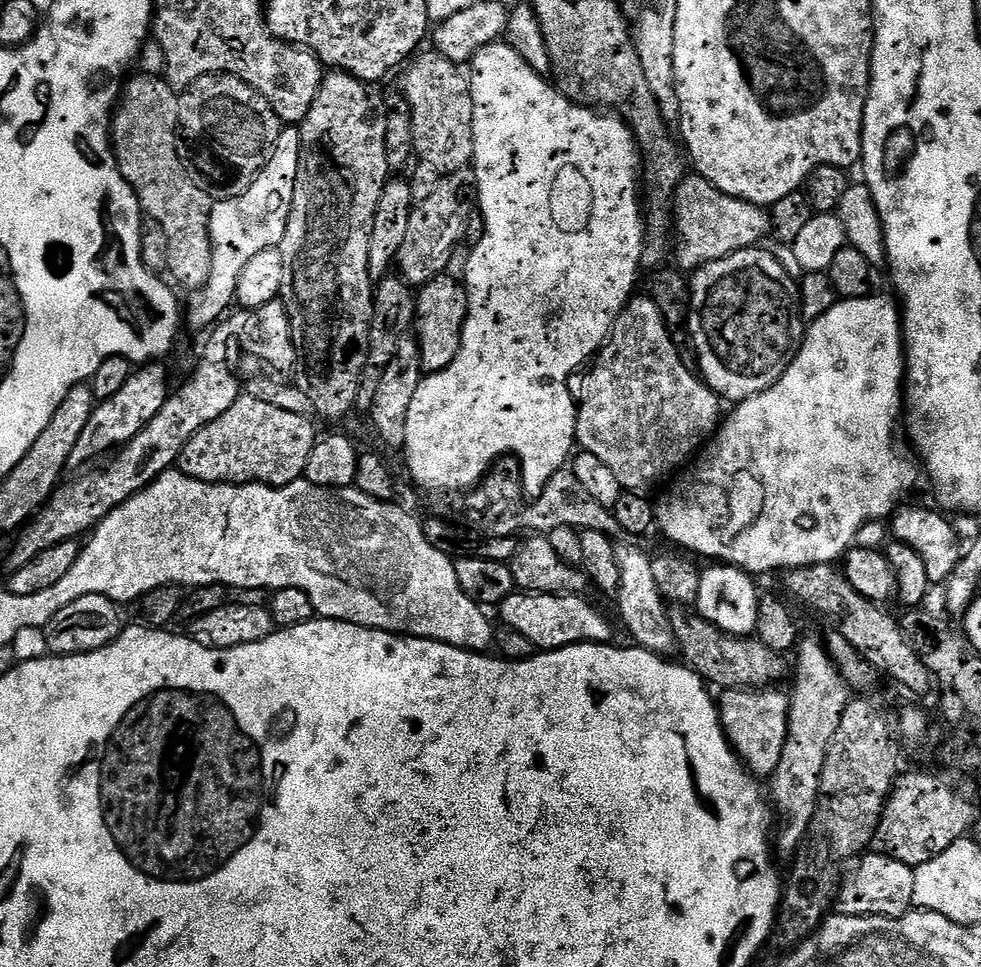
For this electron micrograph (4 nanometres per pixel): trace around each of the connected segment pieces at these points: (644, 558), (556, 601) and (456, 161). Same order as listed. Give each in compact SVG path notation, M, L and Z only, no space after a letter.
M617 543L616 562L620 585L614 597L616 608L620 611L620 620L624 628L633 636L635 643L655 656L671 657L677 651L674 630L670 626L669 605L664 595L658 590L658 582L654 582L654 566L652 556L632 544Z
M511 592L498 605L499 623L506 628L526 634L537 650L565 648L571 644L606 644L613 639L612 624L580 594L538 594L537 592Z
M435 50L419 56L403 69L402 86L413 120L415 155L436 167L441 174L451 174L469 167L474 154L474 106L470 80L465 73L464 76L460 73L463 72L461 65L450 62Z

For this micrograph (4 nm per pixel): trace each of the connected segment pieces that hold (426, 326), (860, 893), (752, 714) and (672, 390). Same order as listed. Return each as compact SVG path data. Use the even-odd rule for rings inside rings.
M436 276L430 283L423 285L416 296L416 319L414 339L420 347L420 357L425 373L441 372L458 358L462 346L464 323L468 317L468 294L463 285L448 276Z
M864 854L845 871L840 881L840 893L836 896L835 911L842 916L905 916L913 911L914 869L906 862L898 862L893 856Z
M776 686L763 690L724 690L718 696L720 725L744 767L757 778L770 778L778 770L782 758L782 746L786 746L788 729L787 691L779 692Z
M640 295L629 300L628 305L621 310L620 316L616 320L616 325L612 328L612 334L608 338L608 343L600 349L598 355L595 357L594 363L591 365L591 368L593 367L592 373L585 378L584 385L581 386L580 392L578 388L576 444L579 445L583 451L594 454L594 458L599 458L604 465L610 466L610 471L614 474L614 478L618 478L618 482L623 491L648 494L651 493L650 490L655 484L662 483L661 485L663 485L669 477L679 473L681 469L703 449L704 445L715 436L717 428L719 428L722 423L722 411L720 412L722 401L693 369L693 373L688 369L686 361L680 360L680 352L676 349L675 342L672 341L673 333L666 326L662 314L658 310L658 306L647 295Z

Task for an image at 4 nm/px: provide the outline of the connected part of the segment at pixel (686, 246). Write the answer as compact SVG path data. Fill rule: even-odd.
M689 174L676 188L676 195L672 202L674 217L674 240L676 236L676 264L677 269L691 274L697 268L706 266L715 260L726 258L738 250L755 248L761 243L760 239L770 232L770 216L759 204L751 204L745 200L734 198L730 194L722 194L710 182L706 182L699 174Z

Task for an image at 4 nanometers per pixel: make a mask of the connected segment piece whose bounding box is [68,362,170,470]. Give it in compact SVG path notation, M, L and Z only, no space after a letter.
M149 362L143 366L137 367L135 371L132 373L132 377L126 382L126 386L122 386L122 390L118 390L118 394L114 394L114 398L106 398L105 400L99 401L97 403L96 407L93 408L92 413L90 414L90 422L86 422L86 430L82 430L82 435L78 438L78 443L74 446L74 454L70 454L70 458L68 459L68 468L74 470L74 468L80 468L83 469L85 466L83 464L88 464L91 462L91 460L96 460L99 458L99 456L107 457L109 454L115 453L117 450L124 447L125 444L129 444L131 440L135 438L135 436L138 435L138 433L141 432L141 430L149 424L151 420L153 420L158 413L162 410L162 406L165 404L165 402L168 401L169 395L170 395L170 389L168 389L168 372L166 369L164 369L165 365L160 362Z

